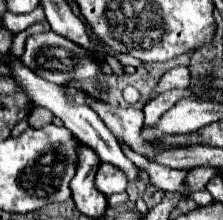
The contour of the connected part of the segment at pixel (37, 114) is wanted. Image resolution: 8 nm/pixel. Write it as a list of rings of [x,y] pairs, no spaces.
[[[36,108],[30,112],[30,126],[32,128],[40,128],[40,126],[46,126],[54,120],[54,114],[46,108]]]

